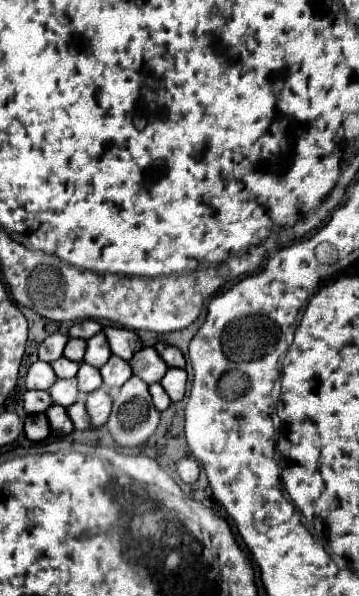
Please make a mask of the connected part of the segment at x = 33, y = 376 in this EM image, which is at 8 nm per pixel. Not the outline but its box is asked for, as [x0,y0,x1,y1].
[26,361,56,389]

